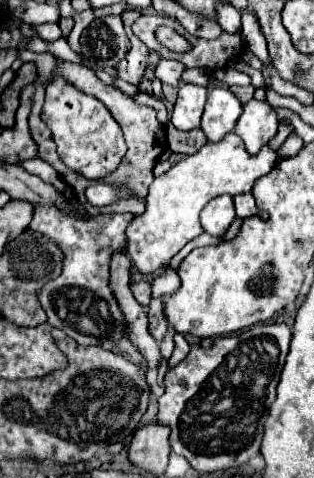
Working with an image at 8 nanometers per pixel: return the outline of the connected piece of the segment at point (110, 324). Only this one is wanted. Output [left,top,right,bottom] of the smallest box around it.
[31,205,133,349]

